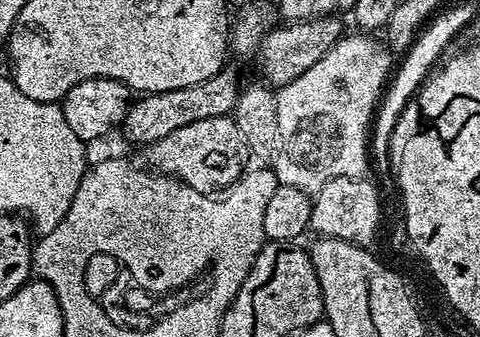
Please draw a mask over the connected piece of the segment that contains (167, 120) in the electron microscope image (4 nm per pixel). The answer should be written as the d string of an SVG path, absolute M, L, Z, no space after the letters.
M226 67L211 75L211 79L203 79L203 83L195 83L191 87L138 96L130 104L123 122L125 137L137 145L148 147L163 135L169 135L171 131L177 131L179 127L185 127L199 119L230 116L237 105L238 92L237 73L232 67Z

